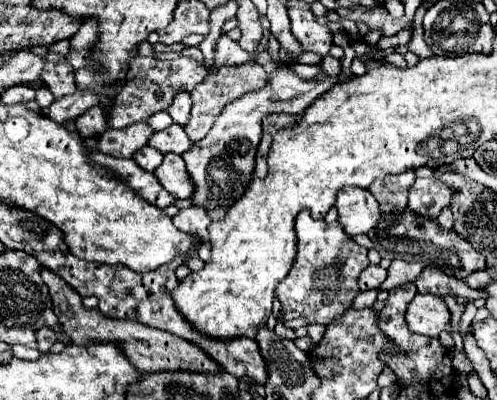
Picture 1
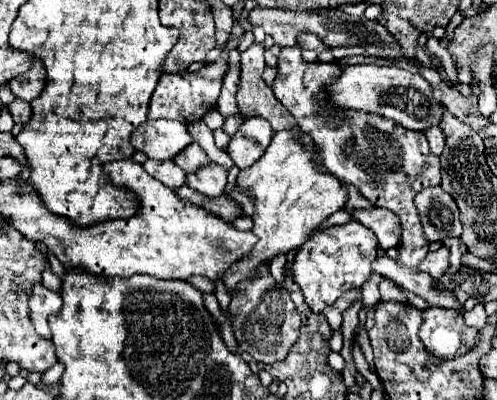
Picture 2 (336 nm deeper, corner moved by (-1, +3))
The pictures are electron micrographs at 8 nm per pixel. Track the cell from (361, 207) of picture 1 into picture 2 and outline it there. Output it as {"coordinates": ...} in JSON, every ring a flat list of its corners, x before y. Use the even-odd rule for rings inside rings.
{"coordinates":[[356,208,352,210,352,218,358,220,360,224,372,228,372,232,378,238,378,248,388,250,388,248,396,248,398,246,398,238,400,238,400,222,398,218,386,210,386,208]]}

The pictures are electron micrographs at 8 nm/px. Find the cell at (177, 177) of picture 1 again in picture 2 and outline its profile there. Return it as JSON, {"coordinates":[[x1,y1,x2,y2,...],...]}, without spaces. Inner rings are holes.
{"coordinates":[[210,162,196,172,186,174,186,186,198,190,204,196,222,196,226,188,226,176,228,170,224,166]]}

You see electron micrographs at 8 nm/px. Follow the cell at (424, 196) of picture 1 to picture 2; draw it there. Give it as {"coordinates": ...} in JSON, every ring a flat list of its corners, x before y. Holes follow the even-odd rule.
{"coordinates":[[442,186,424,188,416,194,414,204,420,214,424,234,430,242,462,234,458,206,454,204,454,198,442,190]]}

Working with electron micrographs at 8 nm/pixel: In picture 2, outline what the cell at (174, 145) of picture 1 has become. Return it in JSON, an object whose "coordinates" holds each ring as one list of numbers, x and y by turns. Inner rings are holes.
{"coordinates":[[192,142,192,144,186,146,180,154,174,156,174,162,176,162,184,172,194,172,194,170,198,170,200,166,208,164,210,158,208,158,208,154,206,154,196,142]]}

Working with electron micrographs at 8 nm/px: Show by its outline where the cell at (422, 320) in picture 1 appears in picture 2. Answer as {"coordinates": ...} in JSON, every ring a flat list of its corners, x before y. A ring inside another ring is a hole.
{"coordinates":[[430,306,422,318,420,340,438,358,456,358,478,342,478,330,468,328,458,310]]}

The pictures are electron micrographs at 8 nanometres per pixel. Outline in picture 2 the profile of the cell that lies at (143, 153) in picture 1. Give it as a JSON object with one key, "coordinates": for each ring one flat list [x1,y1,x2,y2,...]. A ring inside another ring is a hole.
{"coordinates":[[146,160,142,164,142,168,156,180,160,180,162,184,176,188,182,186,186,182,186,174,172,162,172,160]]}

